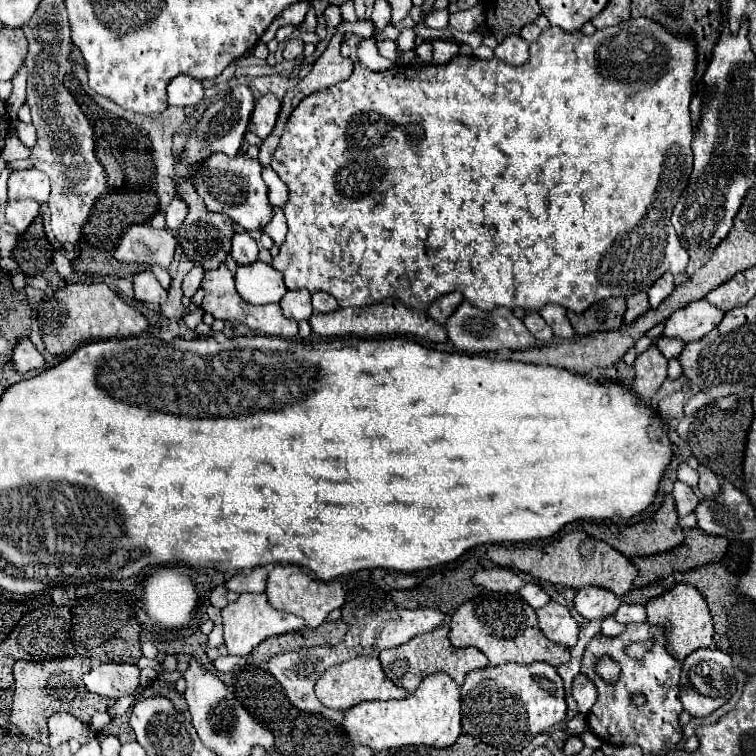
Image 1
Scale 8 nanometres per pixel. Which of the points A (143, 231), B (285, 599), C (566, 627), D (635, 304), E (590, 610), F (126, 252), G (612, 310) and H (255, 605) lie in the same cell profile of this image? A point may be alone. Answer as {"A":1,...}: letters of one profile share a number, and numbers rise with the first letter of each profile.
{"A":1,"B":2,"C":3,"D":4,"E":5,"F":1,"G":6,"H":7}

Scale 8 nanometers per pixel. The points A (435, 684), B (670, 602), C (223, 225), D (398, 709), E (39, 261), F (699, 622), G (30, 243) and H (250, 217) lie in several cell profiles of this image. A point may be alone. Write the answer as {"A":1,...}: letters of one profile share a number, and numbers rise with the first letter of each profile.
{"A":1,"B":2,"C":3,"D":1,"E":4,"F":2,"G":4,"H":5}

